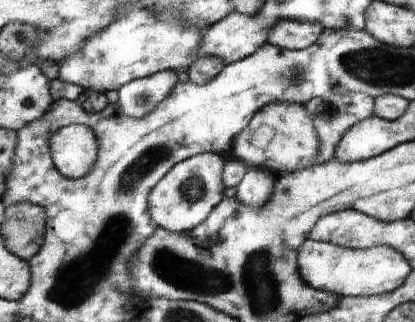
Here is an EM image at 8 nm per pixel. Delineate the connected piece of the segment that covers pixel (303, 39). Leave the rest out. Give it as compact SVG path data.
M282 21L269 32L267 43L281 49L299 51L315 44L324 28L319 22Z

